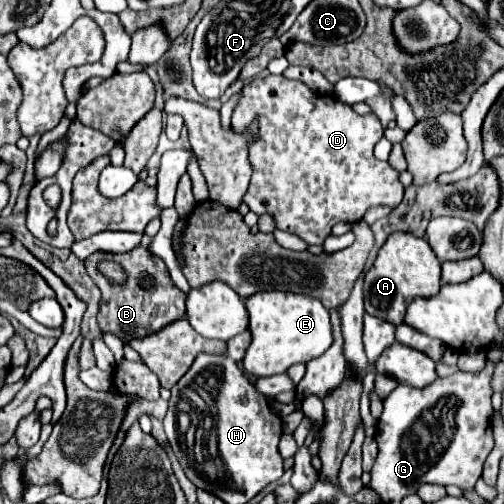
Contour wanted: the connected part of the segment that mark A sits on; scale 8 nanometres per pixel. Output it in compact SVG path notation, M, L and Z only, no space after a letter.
M393 233L381 247L373 267L365 275L365 311L401 325L405 311L415 297L437 295L441 287L441 263L425 239L411 233Z

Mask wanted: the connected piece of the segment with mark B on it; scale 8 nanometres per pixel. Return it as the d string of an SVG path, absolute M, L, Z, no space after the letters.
M135 247L121 255L93 253L91 257L85 259L87 273L91 275L91 271L95 271L97 263L103 259L111 259L111 261L119 263L123 267L123 271L127 271L127 283L117 285L117 283L111 283L111 279L103 279L103 275L99 275L99 279L95 279L97 287L103 293L101 307L97 313L97 323L99 323L101 333L113 333L123 343L129 345L131 339L141 339L143 335L153 335L155 331L161 331L163 327L167 327L167 323L175 323L175 319L181 319L185 315L187 293L183 293L171 281L171 275L169 275L165 263L159 257L151 255L149 249Z

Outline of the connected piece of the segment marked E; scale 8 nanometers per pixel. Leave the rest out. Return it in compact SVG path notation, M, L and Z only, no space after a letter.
M263 291L251 295L245 301L245 307L249 311L251 345L245 353L243 367L255 377L285 373L295 363L307 363L319 357L333 343L329 311L315 297L285 291Z

